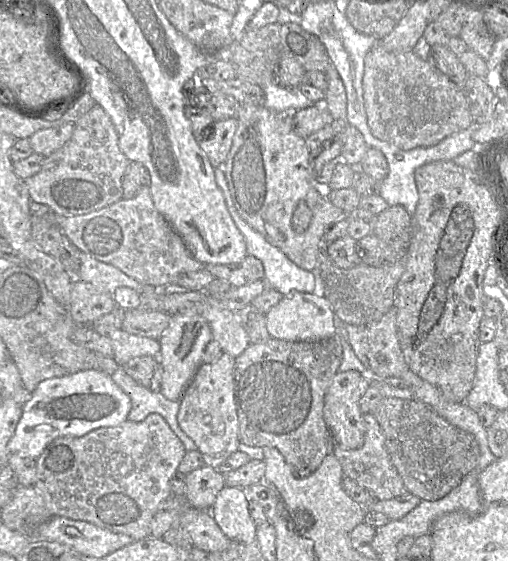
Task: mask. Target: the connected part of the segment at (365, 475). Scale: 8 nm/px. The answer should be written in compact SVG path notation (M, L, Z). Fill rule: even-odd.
M373 413L364 414L365 441L364 445L355 450L344 450L334 443L333 454L339 460L343 474L366 488L376 500L389 500L406 492L404 483L398 474L385 445L385 438L379 422Z

